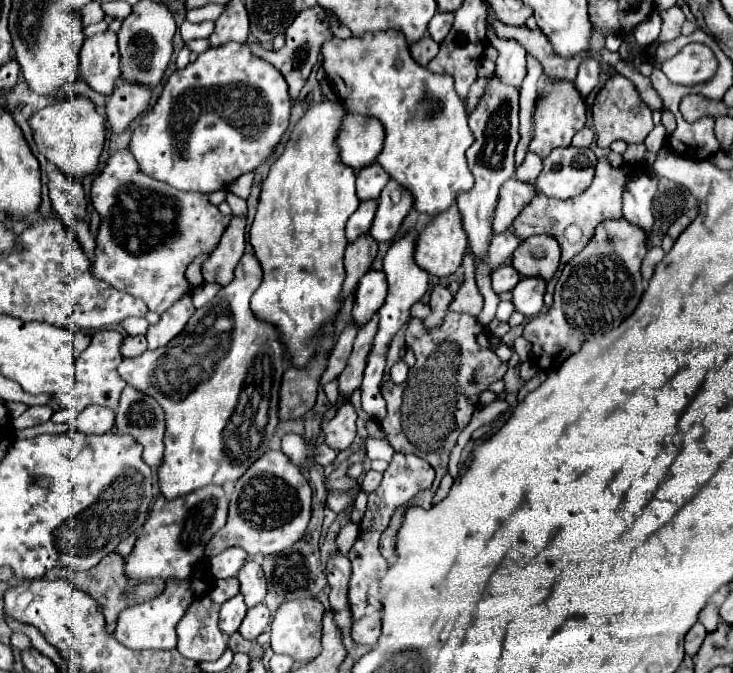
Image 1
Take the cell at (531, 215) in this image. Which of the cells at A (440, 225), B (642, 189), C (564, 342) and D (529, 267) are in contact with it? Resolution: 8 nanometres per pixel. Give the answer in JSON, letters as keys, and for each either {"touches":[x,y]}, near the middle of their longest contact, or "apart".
{"A":"apart","B":{"touches":[622,191]},"C":{"touches":[592,236]},"D":{"touches":[549,236]}}

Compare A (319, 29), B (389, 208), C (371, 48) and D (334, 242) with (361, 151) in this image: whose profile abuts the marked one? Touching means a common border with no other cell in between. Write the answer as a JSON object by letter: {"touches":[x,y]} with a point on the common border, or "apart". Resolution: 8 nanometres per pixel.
{"A":"apart","B":"apart","C":{"touches":[382,127]},"D":{"touches":[338,147]}}

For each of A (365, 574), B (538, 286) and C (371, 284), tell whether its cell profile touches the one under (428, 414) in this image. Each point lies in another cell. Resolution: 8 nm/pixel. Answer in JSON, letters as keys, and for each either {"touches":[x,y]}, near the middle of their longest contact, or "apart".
{"A":{"touches":[390,520]},"B":"apart","C":"apart"}

